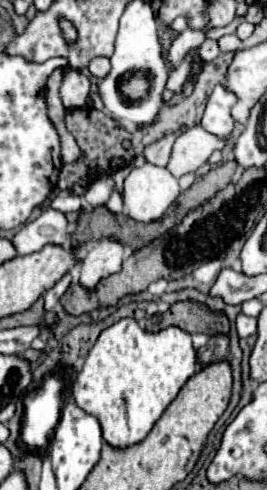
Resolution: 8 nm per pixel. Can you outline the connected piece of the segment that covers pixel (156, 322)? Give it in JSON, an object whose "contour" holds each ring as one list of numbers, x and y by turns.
{"contour":[[182,301,174,303,166,313,146,319,148,331,162,331,166,327,180,327,182,331,194,333,208,333,208,335,226,335,228,333,228,319,220,313,208,311,200,303]]}

